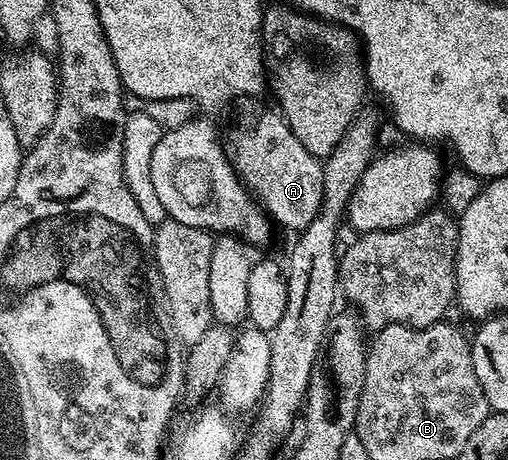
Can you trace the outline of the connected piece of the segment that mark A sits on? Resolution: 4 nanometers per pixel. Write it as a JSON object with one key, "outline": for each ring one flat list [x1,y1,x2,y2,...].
{"outline":[[275,110,272,111,260,111,257,115,246,116,229,133,228,139,226,135,226,150,236,174,258,200,261,208,277,224,280,222,282,228,301,232,306,225,310,225,310,221,314,221,314,217,322,205,322,197,324,196,322,173,324,169,321,160,311,155,302,145,302,141,298,141,298,137,294,137,294,133,288,128,288,123,283,115]]}

